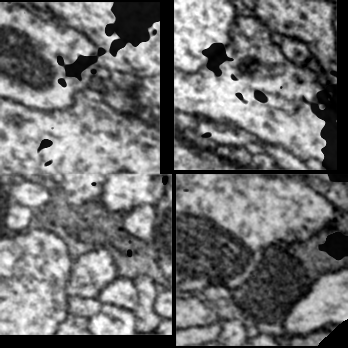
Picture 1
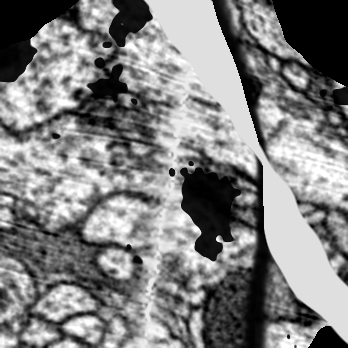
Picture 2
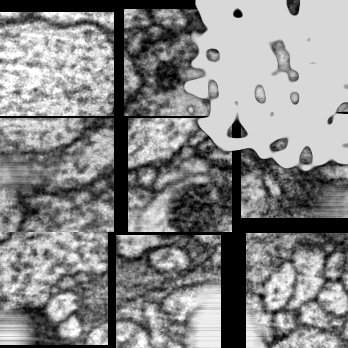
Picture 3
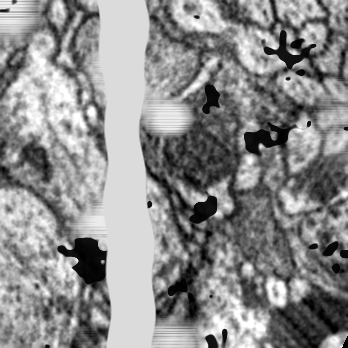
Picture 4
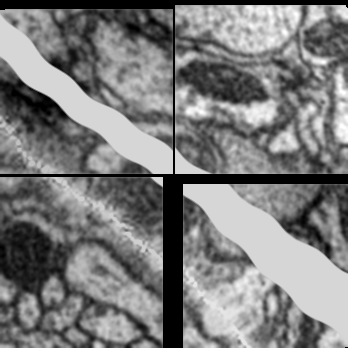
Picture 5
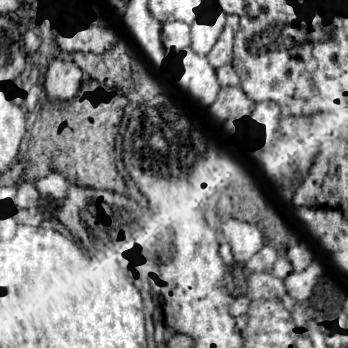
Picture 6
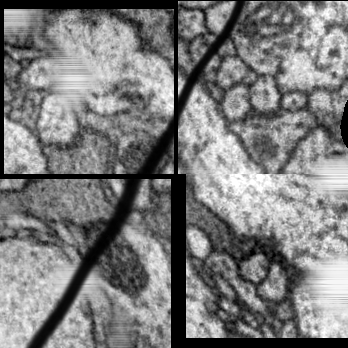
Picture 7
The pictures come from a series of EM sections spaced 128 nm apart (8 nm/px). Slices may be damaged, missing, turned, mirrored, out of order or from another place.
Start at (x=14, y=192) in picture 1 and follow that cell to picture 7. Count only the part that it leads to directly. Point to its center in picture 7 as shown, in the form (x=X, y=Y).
(x=255, y=269)

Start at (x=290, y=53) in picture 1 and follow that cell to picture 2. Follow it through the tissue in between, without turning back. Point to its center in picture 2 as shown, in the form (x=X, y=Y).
(x=296, y=74)

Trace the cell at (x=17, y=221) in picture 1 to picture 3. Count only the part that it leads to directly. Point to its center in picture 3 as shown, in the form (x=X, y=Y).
(x=67, y=331)

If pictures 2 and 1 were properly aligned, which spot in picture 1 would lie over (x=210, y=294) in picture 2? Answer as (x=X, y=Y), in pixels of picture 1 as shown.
(x=247, y=258)

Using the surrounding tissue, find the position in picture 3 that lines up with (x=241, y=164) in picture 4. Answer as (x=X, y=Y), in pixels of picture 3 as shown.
(x=174, y=249)

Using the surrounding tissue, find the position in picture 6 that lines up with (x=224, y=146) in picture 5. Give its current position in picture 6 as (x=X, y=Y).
(x=113, y=146)

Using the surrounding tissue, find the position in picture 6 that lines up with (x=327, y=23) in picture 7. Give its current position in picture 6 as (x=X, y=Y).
(x=320, y=42)

